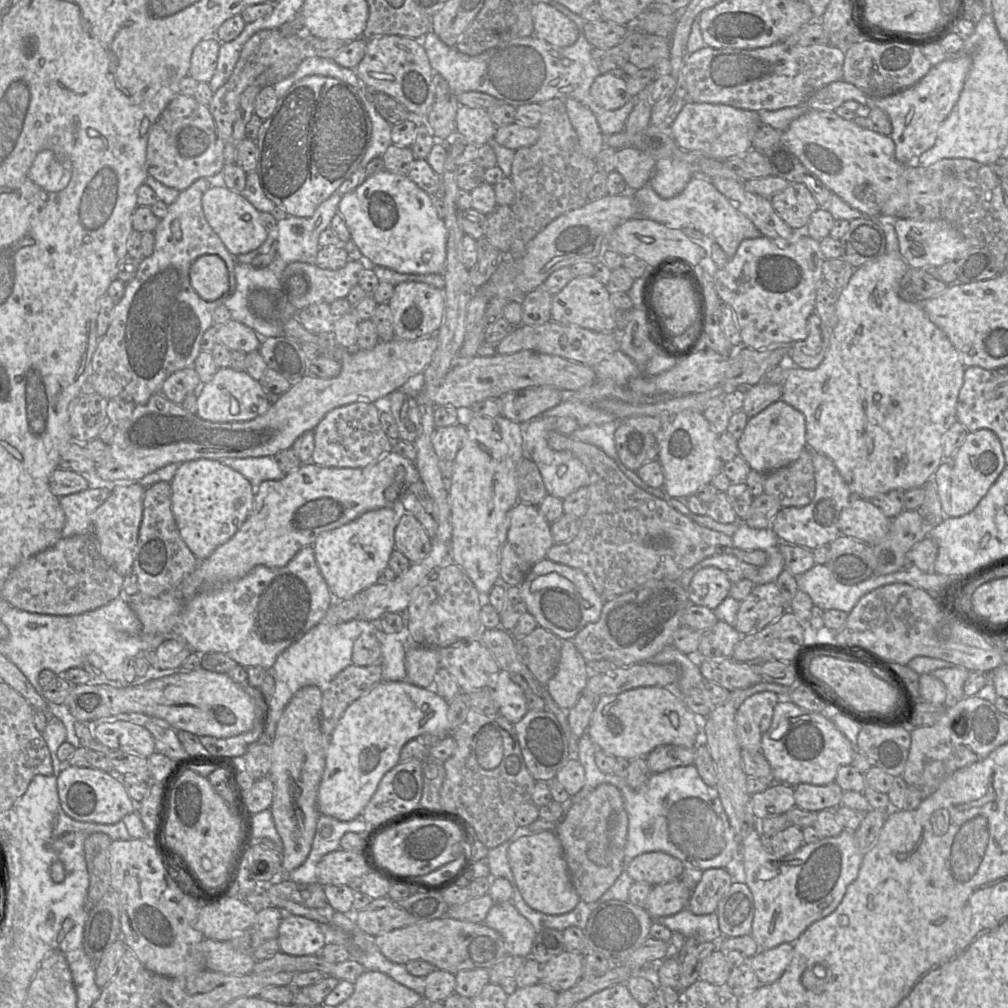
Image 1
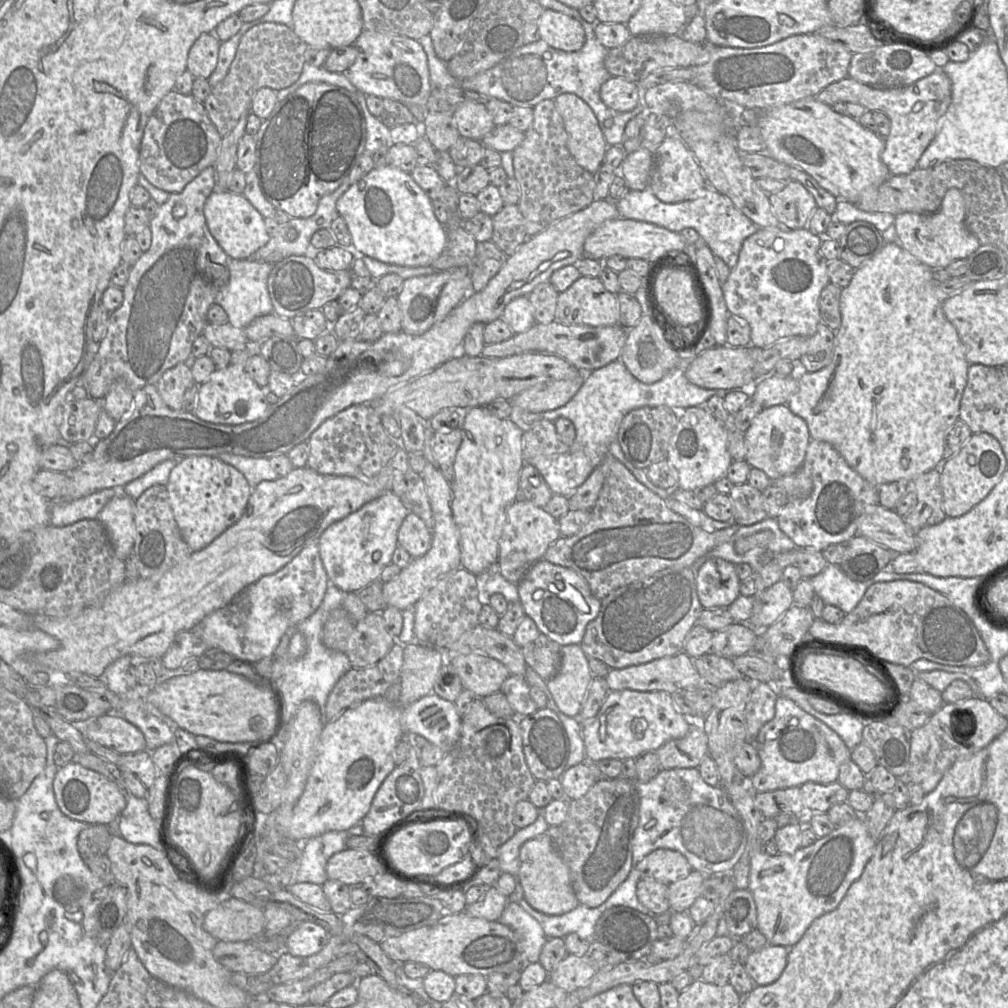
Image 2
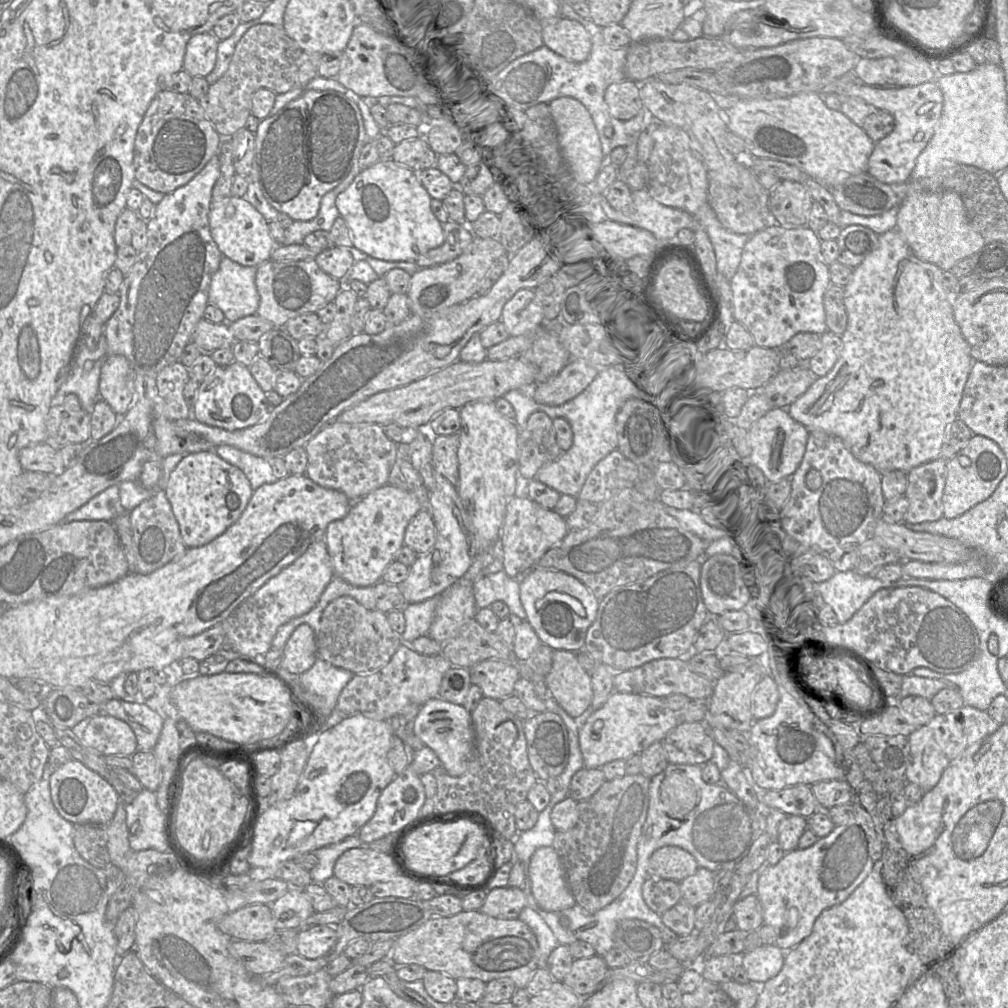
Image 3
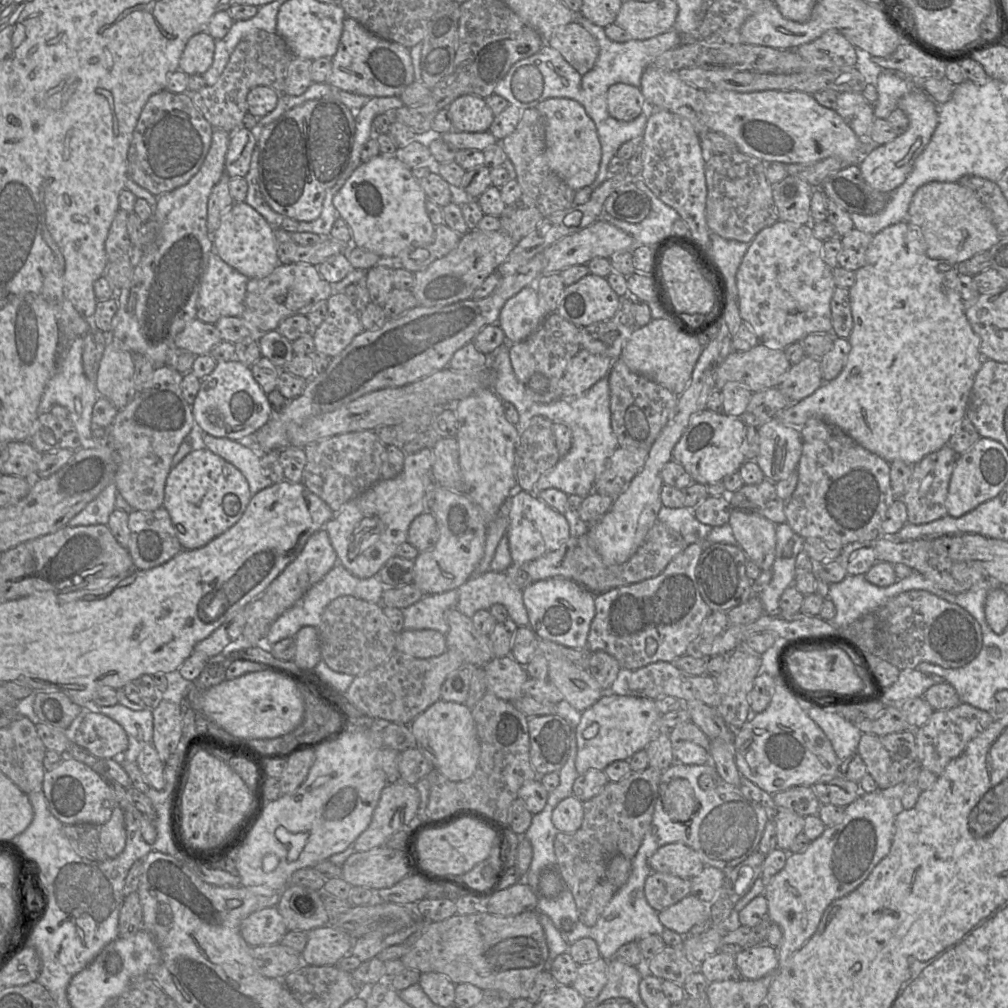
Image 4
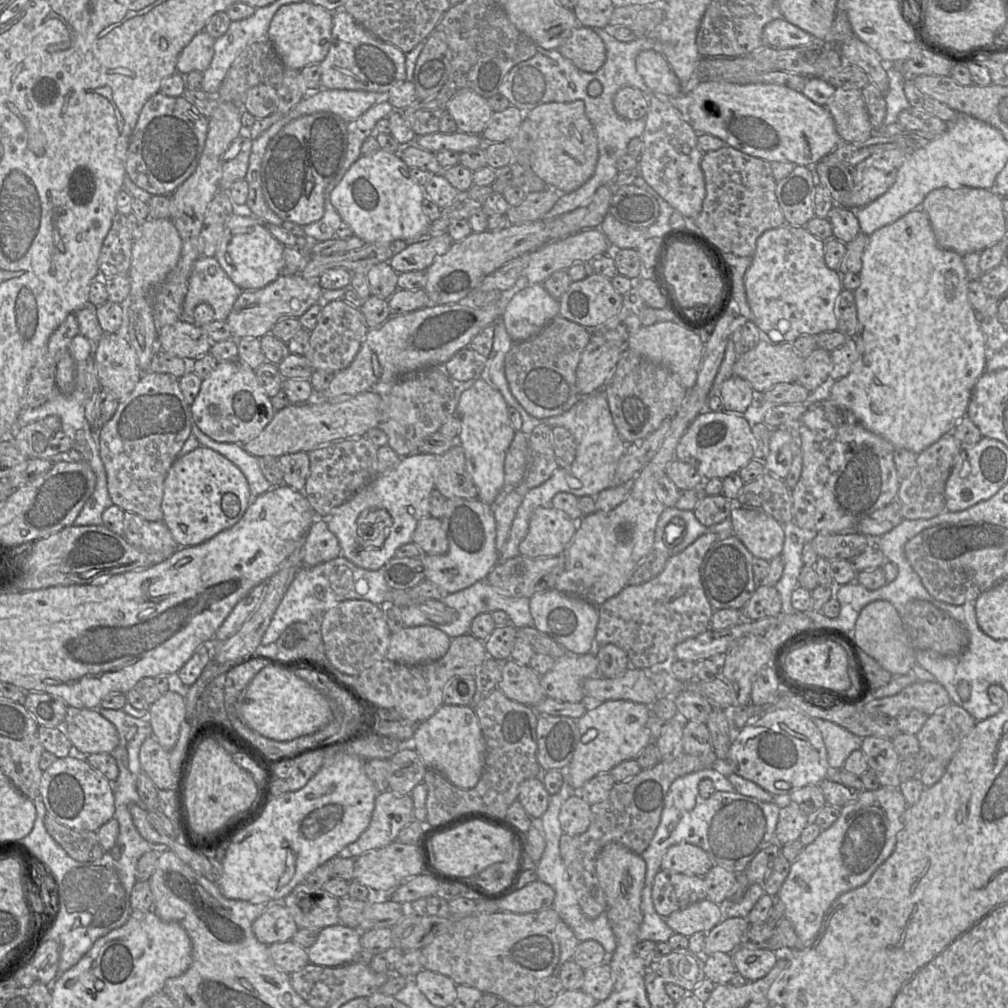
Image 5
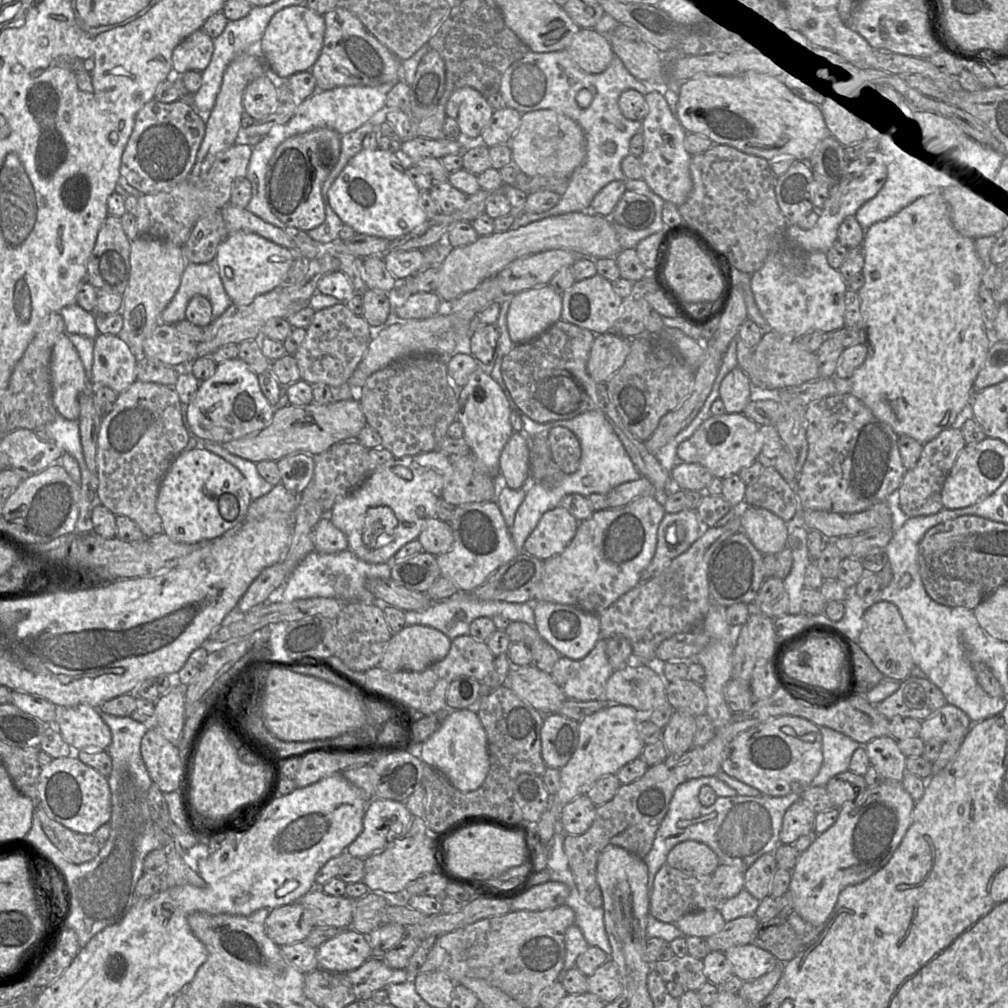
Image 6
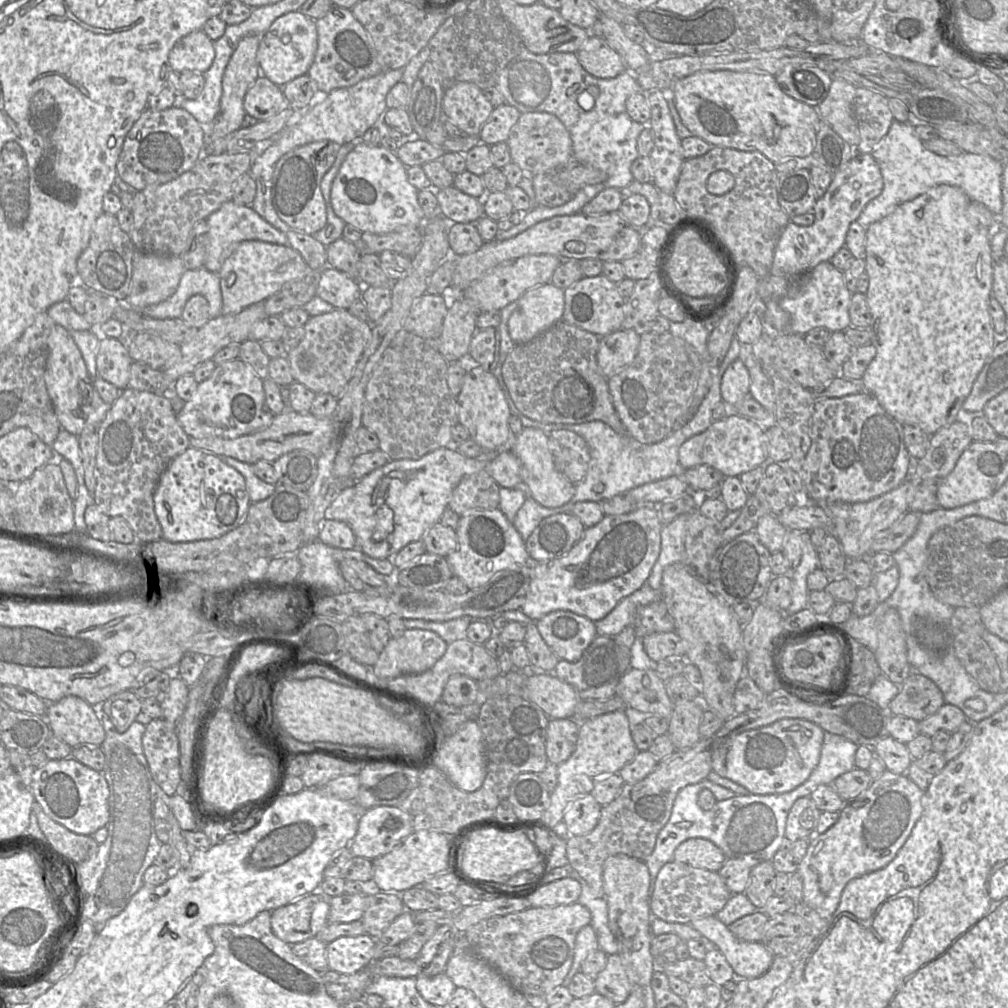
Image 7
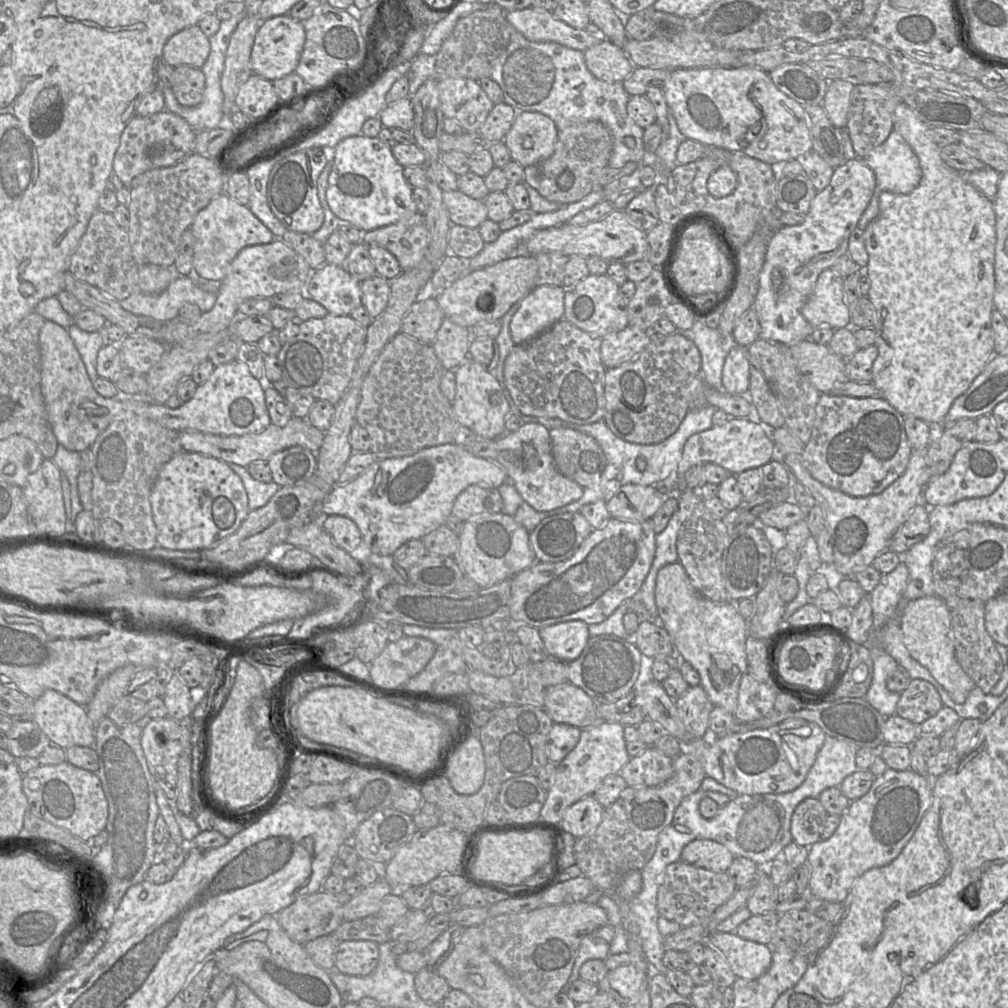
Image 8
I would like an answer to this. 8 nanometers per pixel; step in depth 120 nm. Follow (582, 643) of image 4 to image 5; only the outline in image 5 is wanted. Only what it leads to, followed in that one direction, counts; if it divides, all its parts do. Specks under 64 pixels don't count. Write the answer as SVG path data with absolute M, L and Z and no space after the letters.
M554 588L536 593L529 600L534 627L538 631L563 646L568 653L597 655L597 650L594 650L594 647L596 646L595 635L599 621L598 607Z

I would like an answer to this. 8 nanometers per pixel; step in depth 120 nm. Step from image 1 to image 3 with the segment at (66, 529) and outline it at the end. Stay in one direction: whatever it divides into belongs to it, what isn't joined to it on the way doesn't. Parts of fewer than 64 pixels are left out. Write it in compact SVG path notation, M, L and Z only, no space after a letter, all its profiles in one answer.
M112 485L78 509L67 514L60 523L82 520L104 520L111 522L120 512L119 486Z

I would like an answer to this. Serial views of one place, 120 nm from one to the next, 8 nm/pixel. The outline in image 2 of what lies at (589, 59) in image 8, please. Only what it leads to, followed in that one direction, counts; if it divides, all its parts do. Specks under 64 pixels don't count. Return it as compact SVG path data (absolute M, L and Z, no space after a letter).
M544 9L538 28L540 38L556 50L576 52L585 43L585 32L581 23L562 12Z

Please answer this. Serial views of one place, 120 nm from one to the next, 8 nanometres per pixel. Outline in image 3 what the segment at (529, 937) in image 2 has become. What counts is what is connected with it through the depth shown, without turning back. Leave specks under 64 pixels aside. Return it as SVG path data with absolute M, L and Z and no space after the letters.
M523 908L518 919L531 929L537 939L537 967L546 968L550 953L559 945L557 939L543 918L532 908Z

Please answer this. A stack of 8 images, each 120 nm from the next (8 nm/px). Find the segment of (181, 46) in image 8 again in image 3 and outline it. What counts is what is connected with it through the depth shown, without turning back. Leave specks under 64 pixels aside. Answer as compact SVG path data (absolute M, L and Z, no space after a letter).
M211 32L192 36L186 45L182 69L192 77L207 76L215 66L219 41Z

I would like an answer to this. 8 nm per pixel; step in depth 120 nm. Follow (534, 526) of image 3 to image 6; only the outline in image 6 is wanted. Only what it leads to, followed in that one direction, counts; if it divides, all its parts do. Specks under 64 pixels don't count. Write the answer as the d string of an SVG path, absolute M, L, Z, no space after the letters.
M558 506L540 518L526 539L523 552L546 561L560 554L576 535L579 521Z

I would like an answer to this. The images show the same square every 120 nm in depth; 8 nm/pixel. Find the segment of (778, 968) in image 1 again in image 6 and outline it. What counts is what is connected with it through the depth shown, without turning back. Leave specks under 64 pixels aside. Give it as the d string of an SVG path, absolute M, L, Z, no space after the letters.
M751 943L731 947L724 953L733 966L734 975L742 981L755 980L781 964L769 951Z

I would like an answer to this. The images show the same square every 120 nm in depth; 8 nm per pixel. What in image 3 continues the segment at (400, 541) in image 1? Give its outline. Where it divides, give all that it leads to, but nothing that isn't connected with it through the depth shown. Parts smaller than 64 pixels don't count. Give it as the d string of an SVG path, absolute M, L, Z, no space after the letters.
M428 508L420 510L409 522L404 533L404 545L417 555L429 552L436 541L436 529Z

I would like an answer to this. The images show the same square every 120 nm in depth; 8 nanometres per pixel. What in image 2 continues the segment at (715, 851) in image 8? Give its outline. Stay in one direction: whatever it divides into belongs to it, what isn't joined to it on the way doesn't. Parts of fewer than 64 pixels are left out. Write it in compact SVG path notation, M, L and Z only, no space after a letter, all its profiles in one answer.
M659 848L646 855L636 866L642 879L669 885L689 875L692 867L678 851Z

